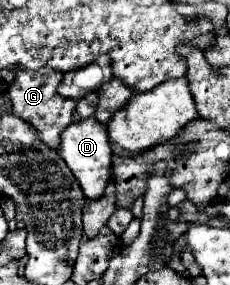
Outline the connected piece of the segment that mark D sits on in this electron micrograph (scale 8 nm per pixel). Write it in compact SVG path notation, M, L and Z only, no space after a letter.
M96 118L78 120L68 124L60 134L60 148L58 148L62 160L68 164L76 180L80 182L80 188L86 198L96 200L102 196L108 180L110 180L110 166L112 166L112 150L108 146L106 126L100 124Z

